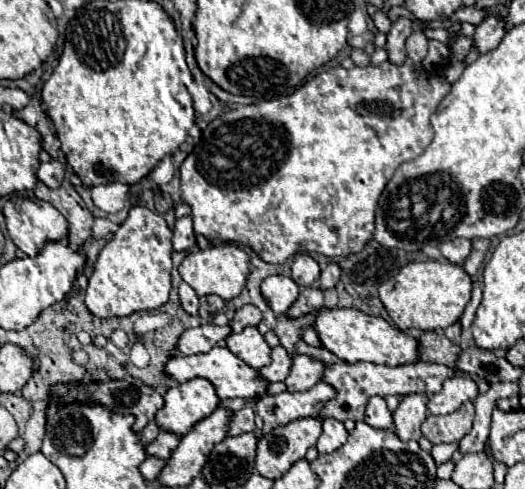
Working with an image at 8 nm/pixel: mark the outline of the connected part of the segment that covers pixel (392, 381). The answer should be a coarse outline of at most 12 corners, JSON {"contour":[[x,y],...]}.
{"contour":[[337,362],[317,420],[363,420],[371,396],[435,394],[447,366]]}

